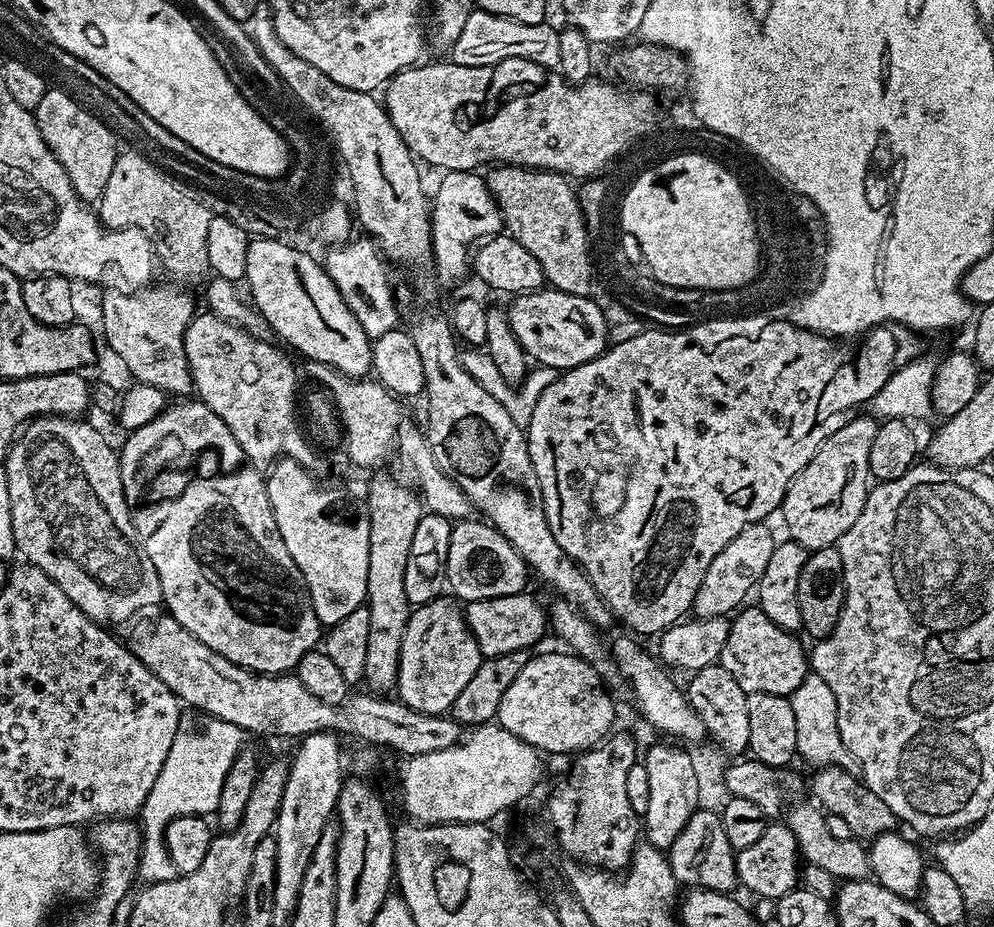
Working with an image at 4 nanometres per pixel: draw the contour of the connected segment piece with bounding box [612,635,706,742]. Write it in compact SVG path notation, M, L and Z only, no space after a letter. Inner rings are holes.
M631 635L628 636L618 637L612 644L612 652L616 655L616 672L620 675L621 682L632 691L632 700L636 703L637 710L644 715L645 722L653 724L658 731L665 732L668 735L665 737L675 738L677 741L703 741L706 736L704 723L692 709L685 689L681 685L679 688L672 681L673 673L653 653L652 657L646 649L639 648L631 640L633 639ZM672 736L677 736L677 738Z

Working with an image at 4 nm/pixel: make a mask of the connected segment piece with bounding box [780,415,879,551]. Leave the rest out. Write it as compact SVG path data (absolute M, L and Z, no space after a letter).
M868 416L851 417L841 429L830 434L787 488L780 515L784 518L789 539L808 551L839 543L842 534L862 512L871 481L871 445L879 424L875 417Z

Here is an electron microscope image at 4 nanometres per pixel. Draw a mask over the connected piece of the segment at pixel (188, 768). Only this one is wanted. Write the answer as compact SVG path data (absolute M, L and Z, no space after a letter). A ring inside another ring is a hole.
M184 710L180 713L178 730L174 734L174 742L166 754L166 762L162 762L162 770L158 770L158 778L146 798L144 807L138 813L138 823L142 833L140 841L140 870L139 879L144 884L157 884L163 880L173 880L178 875L174 862L170 858L170 850L166 850L164 831L174 818L179 816L207 817L215 813L219 798L222 795L223 783L230 772L241 749L245 747L246 734L234 722L226 722L222 718L209 716L199 710Z

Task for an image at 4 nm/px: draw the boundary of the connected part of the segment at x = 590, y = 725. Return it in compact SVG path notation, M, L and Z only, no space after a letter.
M567 651L564 652L544 652L541 656L533 655L529 658L526 666L522 666L518 678L514 678L514 682L510 682L509 688L506 689L506 694L502 694L502 702L496 711L495 723L544 754L586 752L589 748L596 747L613 731L612 723L616 720L616 708L612 705L603 682L600 681L603 680L601 673L597 672L587 660L582 660Z

